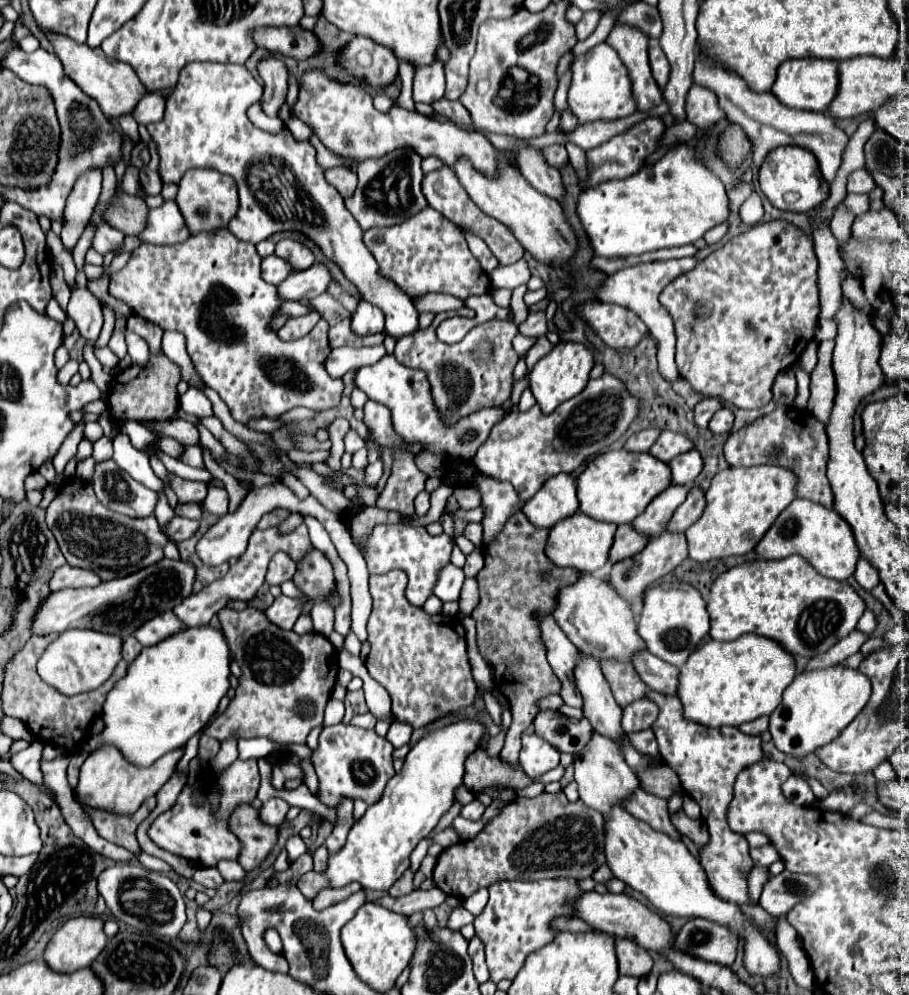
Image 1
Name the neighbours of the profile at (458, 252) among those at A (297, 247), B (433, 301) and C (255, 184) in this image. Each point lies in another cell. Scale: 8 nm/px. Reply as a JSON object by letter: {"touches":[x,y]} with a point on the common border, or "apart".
{"A":"apart","B":{"touches":[441,293]},"C":{"touches":[378,271]}}

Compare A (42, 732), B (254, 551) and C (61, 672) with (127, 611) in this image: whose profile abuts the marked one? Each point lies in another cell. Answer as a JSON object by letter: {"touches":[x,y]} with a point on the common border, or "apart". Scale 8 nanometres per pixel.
{"A":{"touches":[44,635]},"B":{"touches":[182,600]},"C":{"touches":[92,630]}}

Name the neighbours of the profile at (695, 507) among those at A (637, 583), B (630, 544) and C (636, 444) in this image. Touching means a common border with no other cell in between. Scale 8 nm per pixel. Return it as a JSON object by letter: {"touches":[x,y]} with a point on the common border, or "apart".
{"A":{"touches":[675,531]},"B":"apart","C":"apart"}

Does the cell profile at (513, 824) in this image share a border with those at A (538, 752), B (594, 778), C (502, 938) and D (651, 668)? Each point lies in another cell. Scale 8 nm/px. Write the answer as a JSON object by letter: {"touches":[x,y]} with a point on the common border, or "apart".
{"A":"apart","B":{"touches":[591,807]},"C":{"touches":[533,880]},"D":"apart"}

